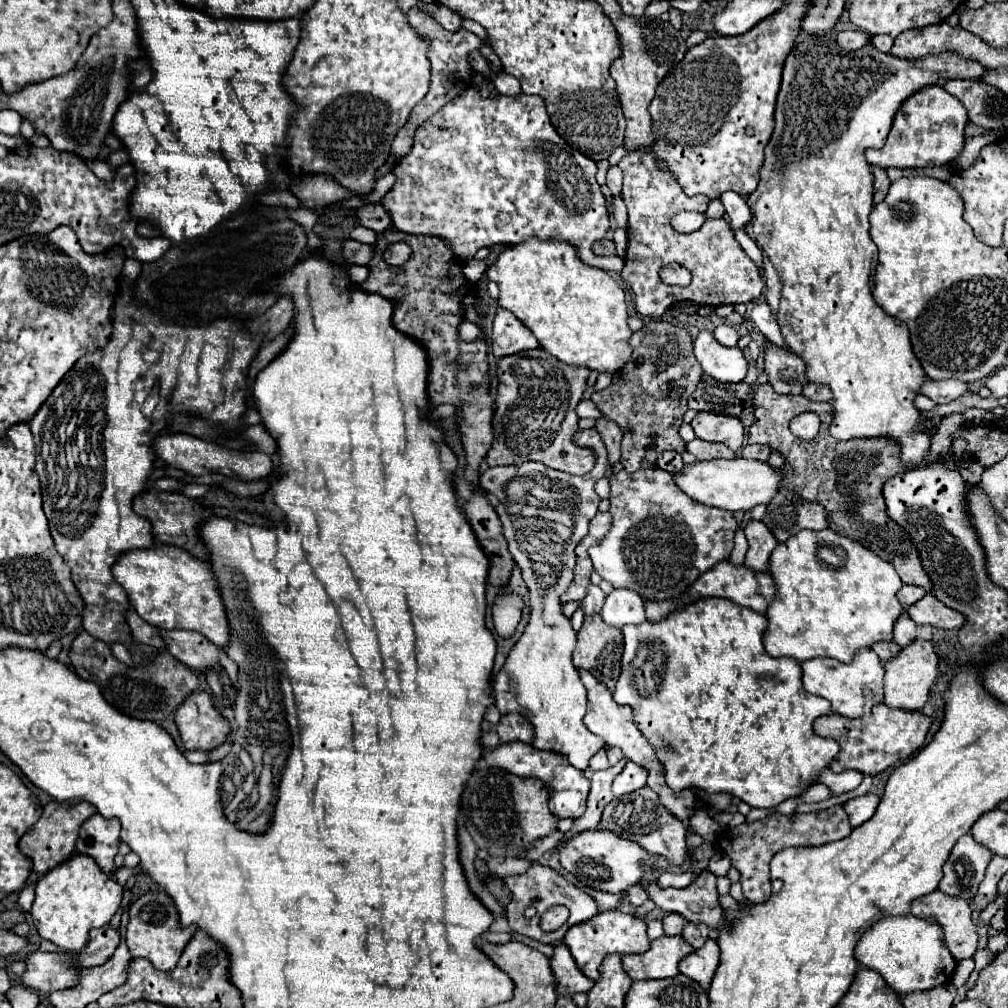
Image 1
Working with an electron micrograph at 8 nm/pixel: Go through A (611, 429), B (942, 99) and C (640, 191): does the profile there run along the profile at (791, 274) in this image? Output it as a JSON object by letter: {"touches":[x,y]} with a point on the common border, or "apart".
{"A":"apart","B":{"touches":[892,122]},"C":{"touches":[763,283]}}

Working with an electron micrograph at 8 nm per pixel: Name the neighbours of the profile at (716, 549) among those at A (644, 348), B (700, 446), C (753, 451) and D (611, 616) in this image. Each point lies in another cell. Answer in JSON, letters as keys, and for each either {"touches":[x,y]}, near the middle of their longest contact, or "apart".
{"A":{"touches":[638,469]},"B":"apart","C":"apart","D":{"touches":[631,589]}}

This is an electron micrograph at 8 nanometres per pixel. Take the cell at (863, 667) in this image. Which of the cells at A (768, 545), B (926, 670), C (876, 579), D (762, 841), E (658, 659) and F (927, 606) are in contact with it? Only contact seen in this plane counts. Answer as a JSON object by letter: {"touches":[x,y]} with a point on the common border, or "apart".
{"A":"apart","B":{"touches":[883,682]},"C":{"touches":[835,659]},"D":"apart","E":{"touches":[801,680]},"F":"apart"}

